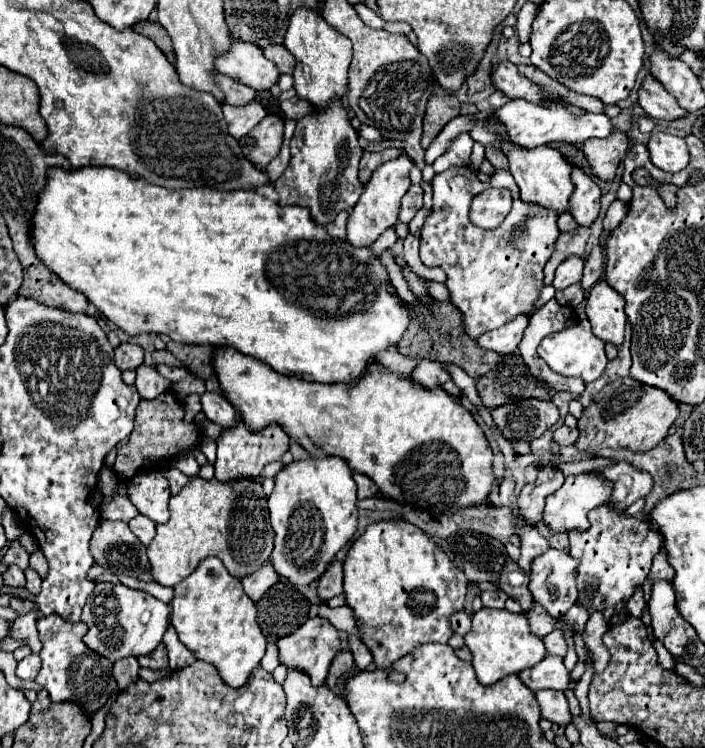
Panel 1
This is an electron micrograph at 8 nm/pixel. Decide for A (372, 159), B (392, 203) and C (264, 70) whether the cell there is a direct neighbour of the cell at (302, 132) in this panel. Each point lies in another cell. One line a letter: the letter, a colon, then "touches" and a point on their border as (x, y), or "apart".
A: touches (358, 169)
B: touches (359, 198)
C: apart

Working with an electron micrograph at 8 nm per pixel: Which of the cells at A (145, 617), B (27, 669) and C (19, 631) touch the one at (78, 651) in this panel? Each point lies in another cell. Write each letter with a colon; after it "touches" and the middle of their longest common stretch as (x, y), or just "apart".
A: touches (90, 647)
B: touches (40, 667)
C: touches (38, 633)

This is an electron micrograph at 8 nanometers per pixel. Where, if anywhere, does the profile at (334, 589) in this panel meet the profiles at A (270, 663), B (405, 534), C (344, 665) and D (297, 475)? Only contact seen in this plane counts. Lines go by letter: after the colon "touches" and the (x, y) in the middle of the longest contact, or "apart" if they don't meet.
A: apart
B: touches (343, 576)
C: apart
D: touches (324, 571)

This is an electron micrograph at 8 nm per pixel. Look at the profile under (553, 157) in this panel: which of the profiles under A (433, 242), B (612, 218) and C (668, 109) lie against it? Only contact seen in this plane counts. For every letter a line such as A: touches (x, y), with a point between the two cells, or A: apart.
A: touches (529, 201)
B: apart
C: apart

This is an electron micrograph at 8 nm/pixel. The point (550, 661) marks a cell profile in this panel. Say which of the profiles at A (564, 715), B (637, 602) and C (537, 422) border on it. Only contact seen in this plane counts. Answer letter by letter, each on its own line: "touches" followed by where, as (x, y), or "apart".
A: touches (549, 689)
B: apart
C: apart

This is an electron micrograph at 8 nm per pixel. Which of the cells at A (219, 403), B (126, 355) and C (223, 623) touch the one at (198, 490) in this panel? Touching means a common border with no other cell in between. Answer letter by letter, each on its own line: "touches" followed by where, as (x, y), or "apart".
A: apart
B: apart
C: touches (205, 558)

